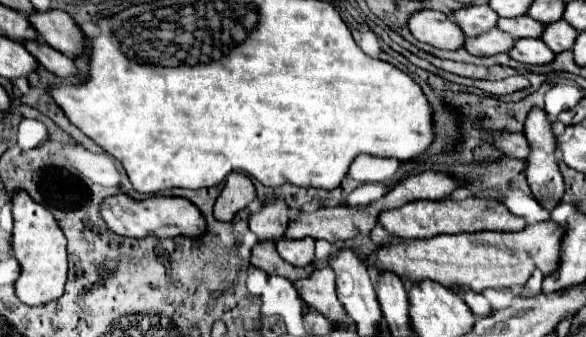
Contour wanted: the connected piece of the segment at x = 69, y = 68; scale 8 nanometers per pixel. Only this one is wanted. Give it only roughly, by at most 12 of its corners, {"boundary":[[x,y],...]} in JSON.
{"boundary":[[41,38],[23,46],[49,72],[69,78],[75,74],[73,60],[57,52]]}

